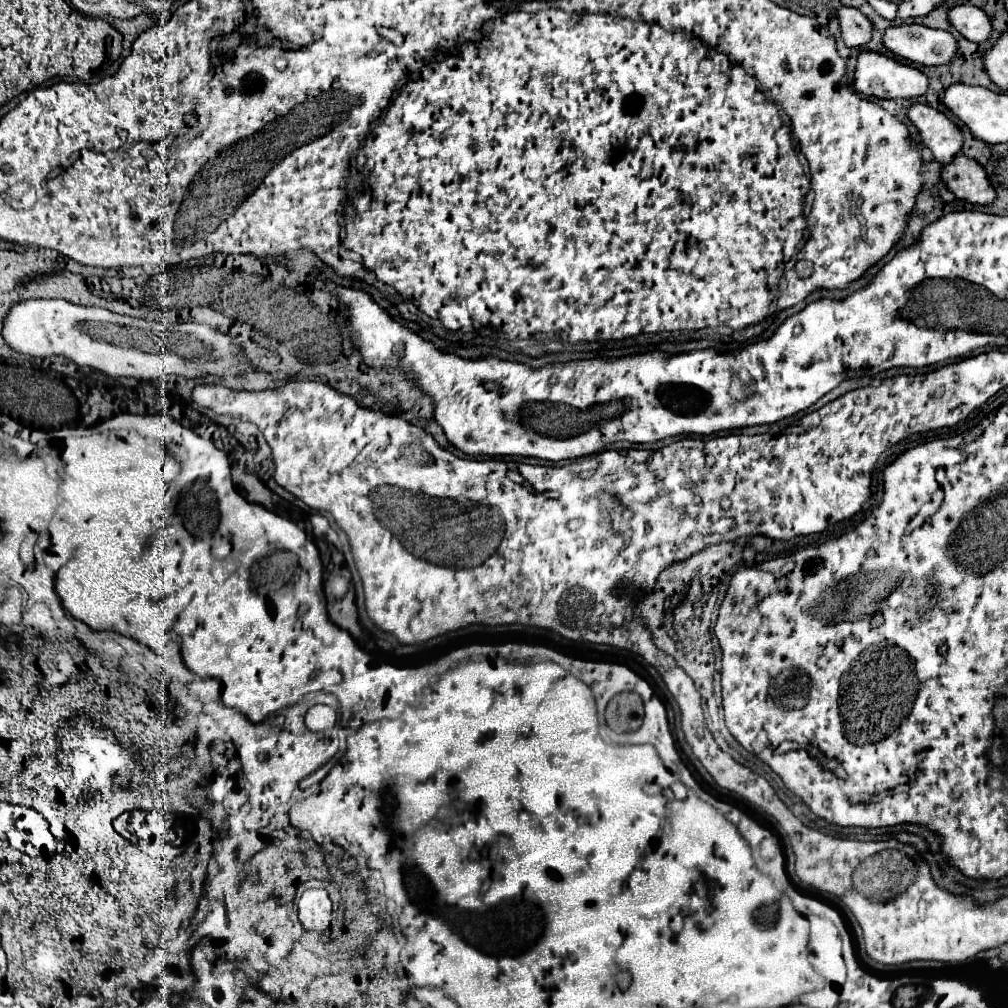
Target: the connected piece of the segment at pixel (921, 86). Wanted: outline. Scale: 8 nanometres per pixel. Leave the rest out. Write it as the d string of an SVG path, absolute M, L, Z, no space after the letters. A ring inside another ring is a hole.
M863 51L857 57L857 67L853 75L853 87L865 95L877 97L877 99L911 99L919 97L927 91L927 75L923 75L919 69L907 67L895 59L889 59L875 51Z

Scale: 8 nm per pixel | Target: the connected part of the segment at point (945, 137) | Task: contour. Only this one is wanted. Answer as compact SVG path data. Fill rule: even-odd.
M911 105L907 107L907 119L915 125L919 141L941 165L949 163L961 151L963 135L941 111L927 105Z

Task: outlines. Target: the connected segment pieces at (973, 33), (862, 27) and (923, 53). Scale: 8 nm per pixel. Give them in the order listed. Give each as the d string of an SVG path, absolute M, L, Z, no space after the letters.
M955 5L947 11L949 23L969 41L985 41L991 35L989 17L975 5Z
M839 7L833 15L841 27L841 39L847 47L863 47L871 39L871 21L861 11Z
M903 23L885 29L883 45L895 55L919 65L943 65L955 55L957 43L949 31Z

